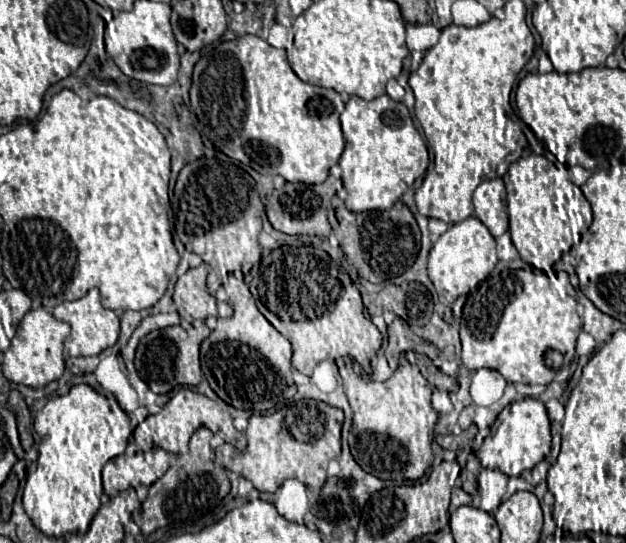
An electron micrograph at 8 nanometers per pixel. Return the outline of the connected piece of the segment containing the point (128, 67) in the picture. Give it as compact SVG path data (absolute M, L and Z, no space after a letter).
M136 1L132 11L122 11L114 19L116 35L104 35L106 53L130 79L154 85L174 85L180 57L178 43L170 29L170 5L156 1Z

